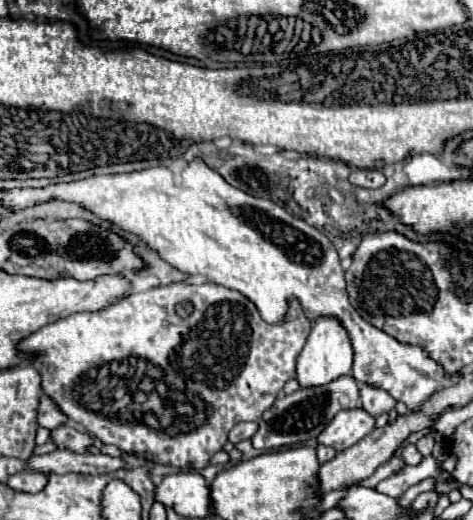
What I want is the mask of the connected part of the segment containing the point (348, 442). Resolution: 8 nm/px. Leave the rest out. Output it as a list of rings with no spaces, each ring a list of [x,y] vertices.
[[[364,409],[340,411],[330,421],[330,425],[318,435],[318,445],[326,445],[336,449],[336,453],[342,453],[344,449],[364,439],[372,429],[374,429],[374,417]]]

